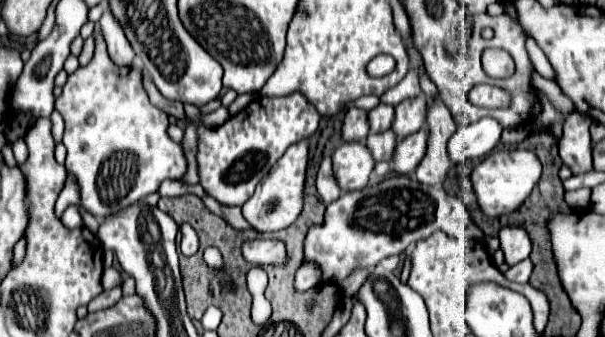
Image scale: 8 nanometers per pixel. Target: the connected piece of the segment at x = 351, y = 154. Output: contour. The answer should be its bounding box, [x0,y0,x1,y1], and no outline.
[333,143,375,191]

